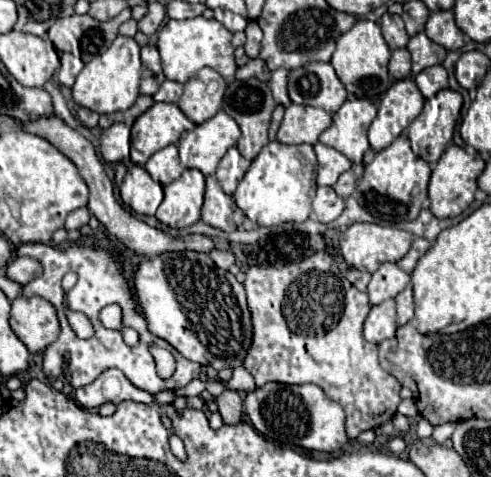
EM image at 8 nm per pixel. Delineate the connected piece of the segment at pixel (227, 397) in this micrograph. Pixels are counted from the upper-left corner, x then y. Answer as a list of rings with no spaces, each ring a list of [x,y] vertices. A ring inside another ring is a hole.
[[[226,389],[220,397],[216,397],[218,411],[226,425],[238,425],[242,421],[242,397],[234,389]]]

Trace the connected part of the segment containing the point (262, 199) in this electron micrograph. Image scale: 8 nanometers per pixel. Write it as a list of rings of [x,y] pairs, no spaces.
[[[270,141],[252,161],[250,169],[238,183],[234,193],[236,205],[258,225],[280,225],[286,221],[300,223],[312,213],[312,197],[316,191],[316,155],[312,145],[284,145]]]

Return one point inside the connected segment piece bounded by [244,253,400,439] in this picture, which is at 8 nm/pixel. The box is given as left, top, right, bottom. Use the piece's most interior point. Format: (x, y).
(307, 319)

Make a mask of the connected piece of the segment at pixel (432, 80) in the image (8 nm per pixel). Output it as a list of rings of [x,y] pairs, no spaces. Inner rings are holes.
[[[434,65],[424,69],[422,73],[416,75],[416,85],[420,89],[420,93],[430,99],[432,95],[436,95],[440,89],[448,89],[448,75],[446,69],[442,65]]]

